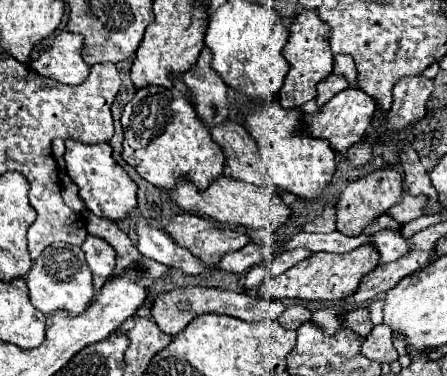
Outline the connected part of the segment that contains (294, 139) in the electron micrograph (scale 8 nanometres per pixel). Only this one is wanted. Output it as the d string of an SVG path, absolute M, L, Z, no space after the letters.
M274 100L266 110L256 108L256 112L248 114L244 122L258 144L258 164L264 168L264 178L270 186L298 198L318 198L320 192L328 188L336 172L336 152L326 140L300 134L300 110L284 110L278 100Z

